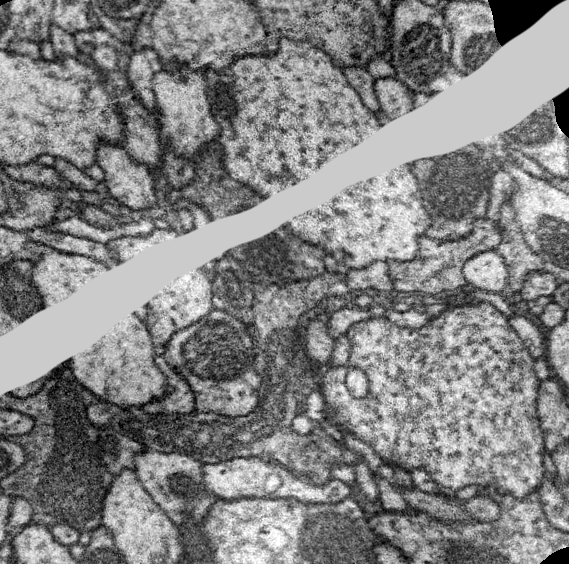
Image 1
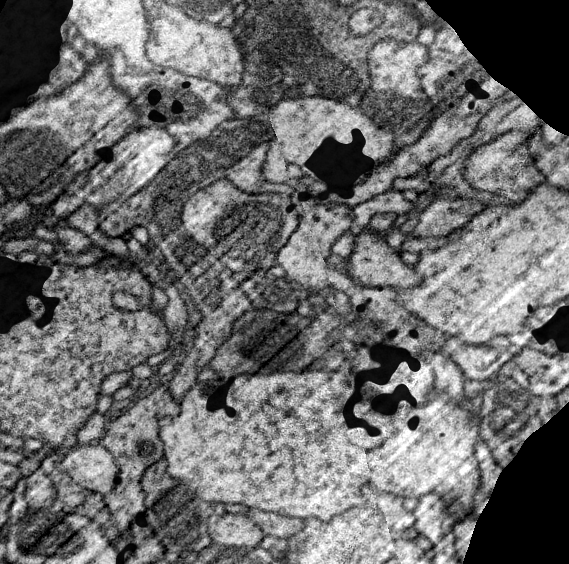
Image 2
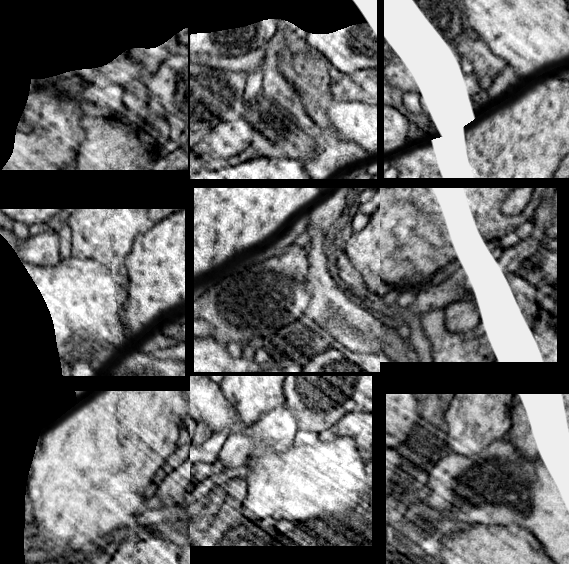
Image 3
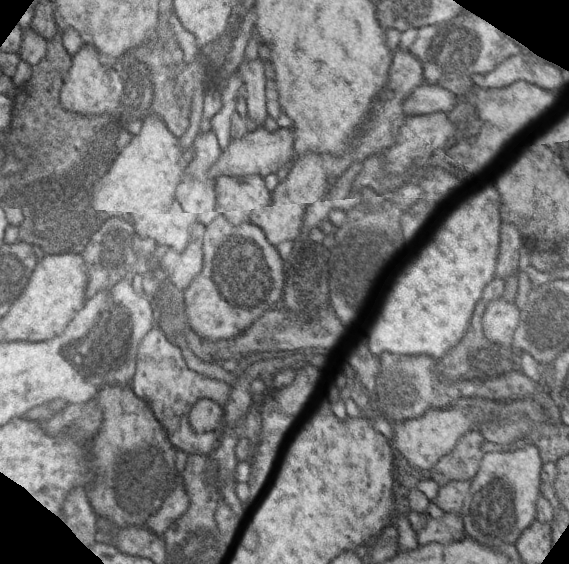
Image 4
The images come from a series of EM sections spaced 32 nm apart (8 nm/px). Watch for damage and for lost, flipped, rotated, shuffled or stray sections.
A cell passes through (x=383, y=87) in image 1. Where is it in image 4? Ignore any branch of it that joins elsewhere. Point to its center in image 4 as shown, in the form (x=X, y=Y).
(x=502, y=316)

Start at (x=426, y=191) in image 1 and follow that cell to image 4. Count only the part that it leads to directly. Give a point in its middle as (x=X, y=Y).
(x=477, y=357)

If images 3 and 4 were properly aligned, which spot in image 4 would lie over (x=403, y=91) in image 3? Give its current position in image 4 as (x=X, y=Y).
(x=440, y=488)

